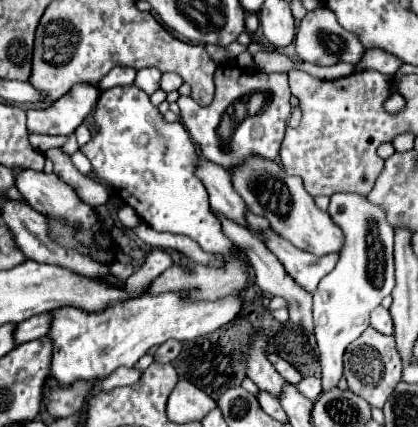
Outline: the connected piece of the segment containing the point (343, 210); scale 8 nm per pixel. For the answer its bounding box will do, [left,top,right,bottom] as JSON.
[313,193,395,391]

